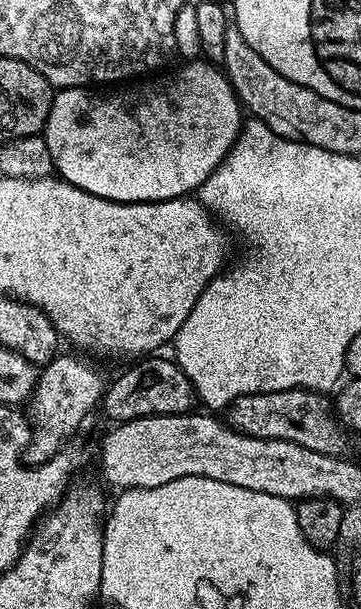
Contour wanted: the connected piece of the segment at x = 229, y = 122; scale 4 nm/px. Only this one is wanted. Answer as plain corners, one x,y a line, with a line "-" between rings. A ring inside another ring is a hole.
207,61
184,65
168,77
131,83
128,89
115,87
112,93
94,93
91,87
60,88
51,98
49,119
41,134
48,143
54,172
89,195
121,203
168,201
198,190
242,132
243,108
220,68

